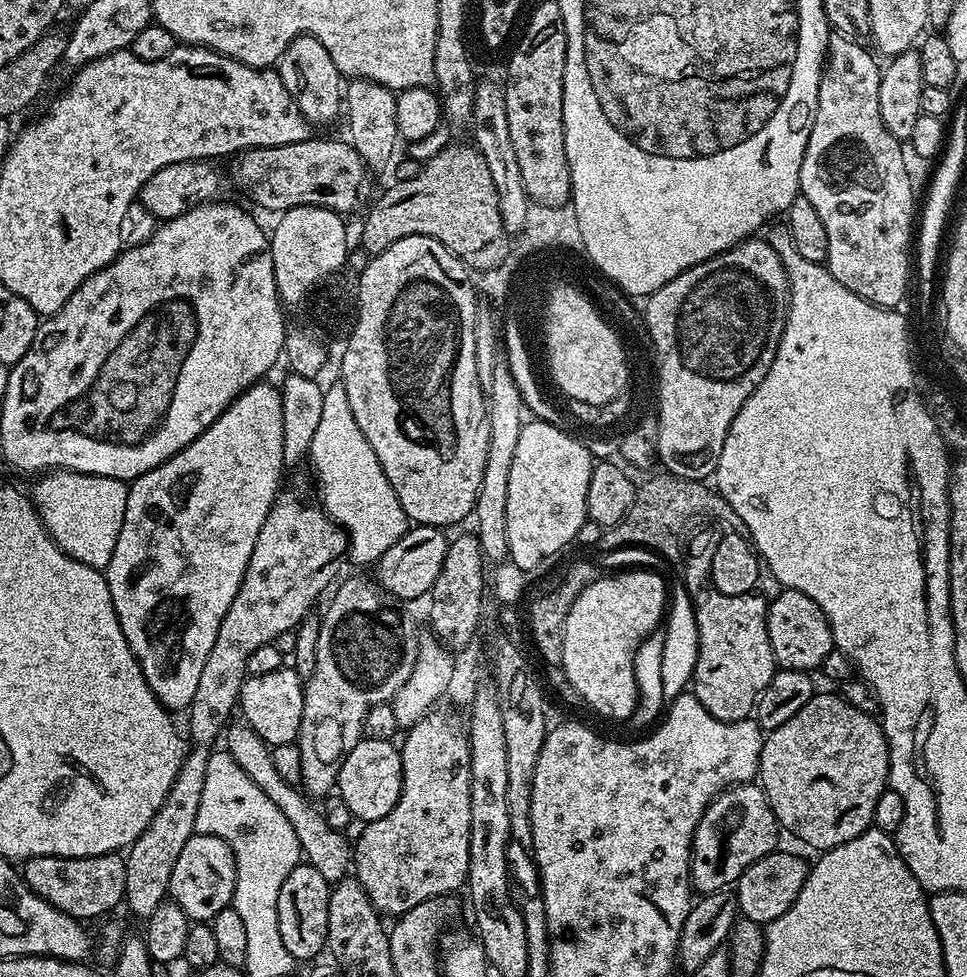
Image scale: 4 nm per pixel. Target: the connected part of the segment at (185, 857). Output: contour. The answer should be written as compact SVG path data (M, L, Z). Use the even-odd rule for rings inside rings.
M199 834L186 842L178 862L174 862L174 874L170 874L168 896L192 922L210 922L220 911L232 903L236 885L236 859L231 846L217 836Z

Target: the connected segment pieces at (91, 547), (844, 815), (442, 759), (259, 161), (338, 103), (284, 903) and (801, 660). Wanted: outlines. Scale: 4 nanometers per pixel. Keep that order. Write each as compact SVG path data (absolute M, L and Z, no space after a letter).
M48 470L37 480L40 481L30 488L30 499L56 545L86 566L107 568L118 542L118 530L122 530L126 518L128 484L109 476L67 470Z
M817 691L788 722L769 731L760 755L758 784L764 790L779 827L793 832L804 844L827 850L837 848L873 827L874 806L888 788L890 754L883 723L863 713L835 691Z
M441 710L427 712L414 727L407 729L408 736L400 748L402 758L402 768L404 777L402 778L402 790L394 810L386 814L386 818L369 820L363 825L360 837L354 840L354 875L359 880L360 885L366 890L366 894L372 899L372 904L376 911L385 917L399 918L405 912L410 911L414 906L418 906L427 900L433 900L436 896L447 896L456 894L465 887L468 879L468 867L470 866L470 750L468 749L468 734L463 723L456 721L454 717L447 716Z
M316 139L286 146L246 149L231 161L233 182L245 188L254 203L274 214L302 206L329 208L339 214L354 211L360 204L364 179L370 175L364 159L347 139Z
M299 36L288 43L288 49L280 55L278 71L290 98L302 110L308 123L313 126L328 124L342 112L342 77L334 58L330 58L326 46L313 36Z
M301 862L286 874L286 882L282 882L282 890L278 890L278 934L282 934L282 943L286 950L290 950L293 961L315 961L319 957L325 945L328 943L328 911L330 910L330 885L314 866L307 862Z
M784 588L768 600L768 633L772 653L781 669L811 673L812 668L818 667L824 659L828 660L834 652L832 631L826 614L822 614L814 598L806 598L806 594L793 588Z

